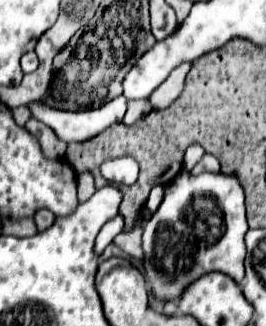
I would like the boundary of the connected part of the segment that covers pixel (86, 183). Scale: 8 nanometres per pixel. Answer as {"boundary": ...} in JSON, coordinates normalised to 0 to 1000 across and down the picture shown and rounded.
{"boundary":[[[289,543],[289,604],[297,623],[327,617],[361,586],[350,543]]]}

